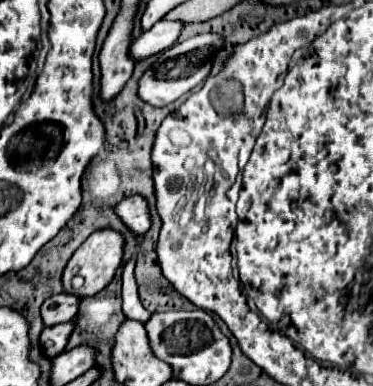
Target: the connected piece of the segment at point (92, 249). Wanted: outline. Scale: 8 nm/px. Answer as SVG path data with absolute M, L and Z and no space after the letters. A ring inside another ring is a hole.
M97 230L97 232L93 232L77 248L77 252L71 256L71 260L67 262L65 272L63 272L63 292L73 294L77 298L95 296L97 292L101 292L113 280L113 276L115 276L117 268L121 266L121 262L123 262L123 238L121 238L121 234L115 232L115 230ZM73 276L83 276L83 280L85 280L79 290L71 288L71 278Z

